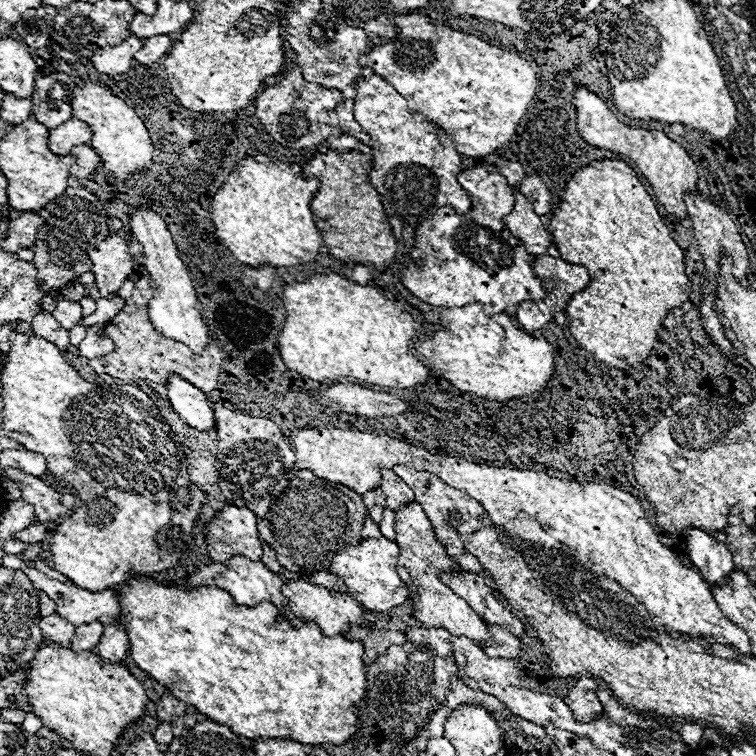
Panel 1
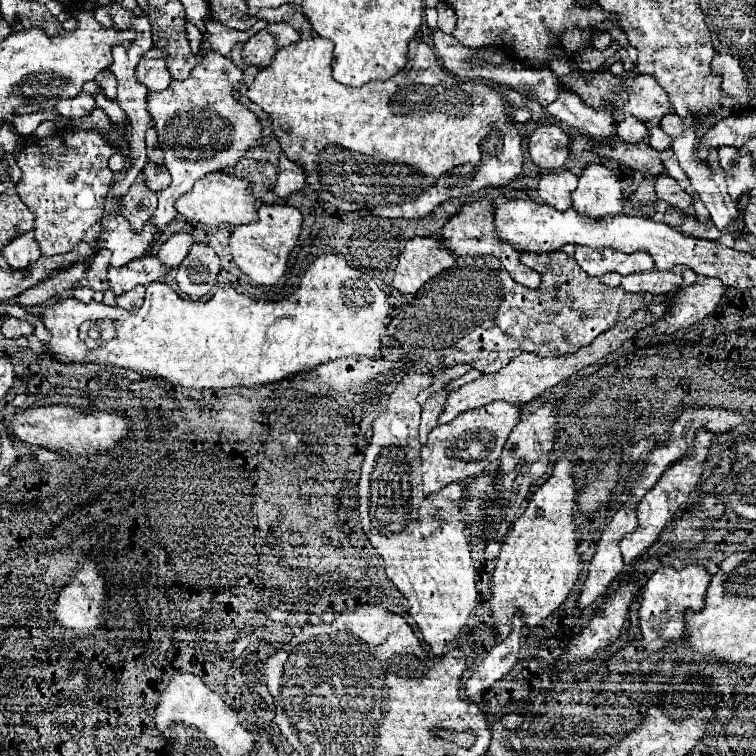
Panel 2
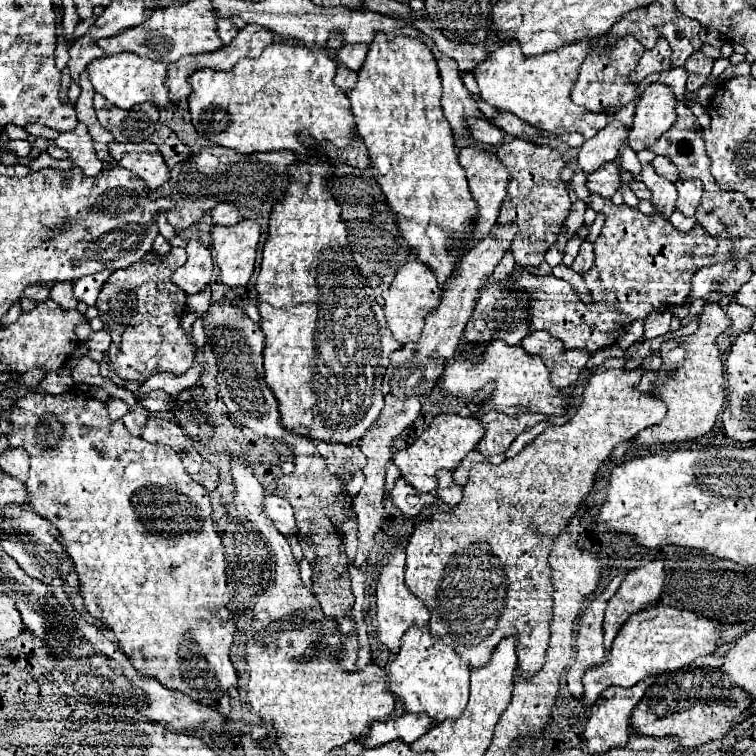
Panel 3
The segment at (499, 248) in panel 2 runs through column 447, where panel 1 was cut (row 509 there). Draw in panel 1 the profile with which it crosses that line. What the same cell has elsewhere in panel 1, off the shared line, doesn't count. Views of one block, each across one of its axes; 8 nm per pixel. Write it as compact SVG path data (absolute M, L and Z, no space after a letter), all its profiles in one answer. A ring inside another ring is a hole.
M226 506L210 524L206 524L208 554L214 562L226 562L232 556L260 560L262 540L258 536L258 518L248 508Z

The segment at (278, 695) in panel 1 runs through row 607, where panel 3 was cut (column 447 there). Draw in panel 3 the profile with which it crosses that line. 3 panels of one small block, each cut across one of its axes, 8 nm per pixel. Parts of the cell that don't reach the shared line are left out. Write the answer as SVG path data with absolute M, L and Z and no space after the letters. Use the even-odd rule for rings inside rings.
M376 32L372 44L368 46L364 66L358 72L358 82L348 96L350 112L356 116L356 132L364 138L374 176L382 186L388 204L396 212L402 236L416 256L436 272L440 284L444 284L450 276L450 268L454 268L454 258L446 252L448 244L470 230L472 218L476 216L476 202L470 196L464 168L458 164L454 134L442 114L442 84L438 74L436 58L424 40L410 36L396 36L390 40L388 36L382 36L382 32Z

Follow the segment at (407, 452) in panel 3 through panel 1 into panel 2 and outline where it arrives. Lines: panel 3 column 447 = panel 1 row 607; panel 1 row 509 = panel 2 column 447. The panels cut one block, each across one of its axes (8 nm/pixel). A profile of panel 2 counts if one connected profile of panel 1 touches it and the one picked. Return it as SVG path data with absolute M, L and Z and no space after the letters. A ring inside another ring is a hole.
M666 294L662 300L646 306L646 308L640 308L636 310L628 320L622 320L622 322L616 322L610 330L602 332L600 336L594 338L594 342L590 342L588 346L582 346L578 348L574 354L566 354L566 356L556 356L556 358L542 358L542 356L536 356L532 352L522 352L520 356L516 356L510 364L506 364L502 370L494 372L494 374L484 374L482 378L470 382L470 384L464 384L462 388L454 390L448 400L446 400L446 406L444 406L444 412L440 414L440 424L444 422L450 422L454 420L458 414L466 412L466 410L474 410L474 408L480 408L484 404L490 404L494 400L506 400L510 404L522 404L522 402L530 402L534 400L536 396L540 396L544 390L568 380L572 374L580 372L584 366L588 364L594 364L596 360L604 358L606 354L618 350L628 338L632 338L638 330L642 330L644 326L652 324L654 322L654 316L660 318L662 316L662 310L666 310L668 302L672 302L672 294Z

